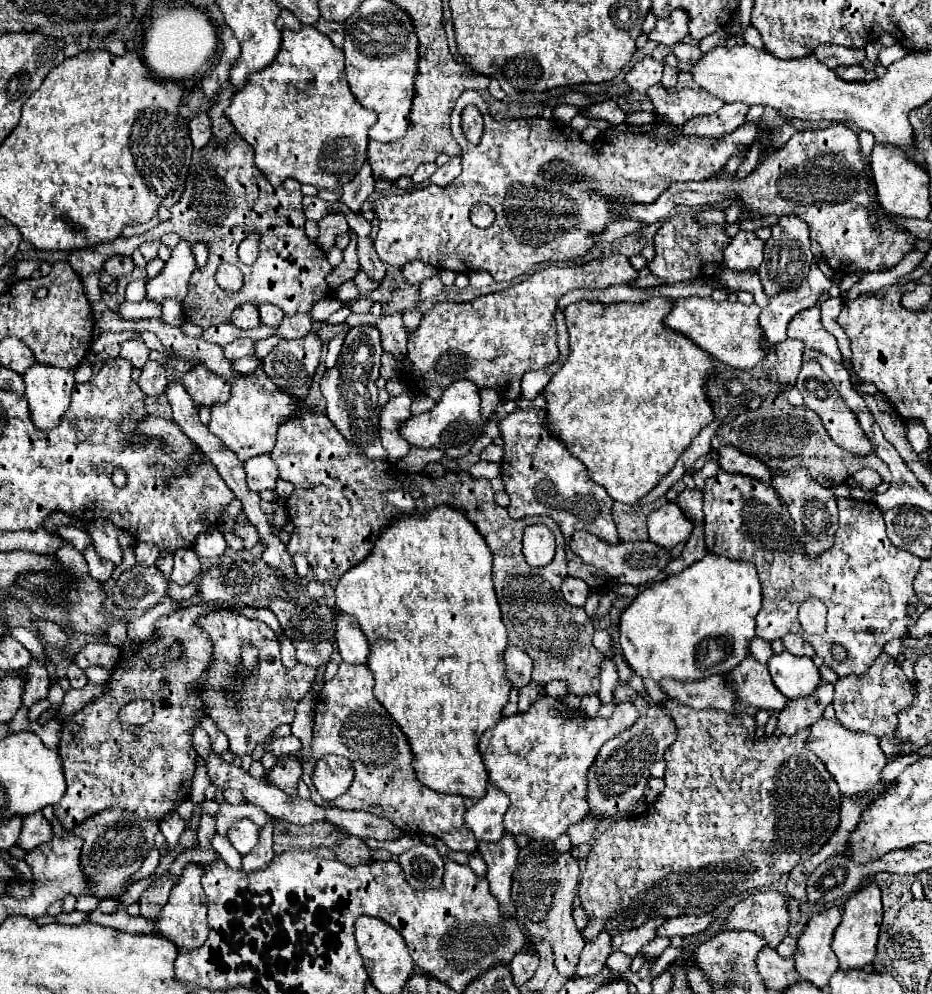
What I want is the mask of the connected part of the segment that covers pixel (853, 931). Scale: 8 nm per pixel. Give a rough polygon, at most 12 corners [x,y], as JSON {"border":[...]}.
{"border":[[875,884],[851,894],[835,930],[839,968],[865,968],[883,918]]}

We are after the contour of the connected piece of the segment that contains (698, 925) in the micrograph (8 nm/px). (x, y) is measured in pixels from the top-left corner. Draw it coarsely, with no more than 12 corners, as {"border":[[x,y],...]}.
{"border":[[713,916],[665,918],[657,936],[689,936],[703,932]]}

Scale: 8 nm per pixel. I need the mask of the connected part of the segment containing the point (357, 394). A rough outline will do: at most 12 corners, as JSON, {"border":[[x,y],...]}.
{"border":[[375,326],[347,332],[321,378],[327,418],[375,460],[383,354]]}

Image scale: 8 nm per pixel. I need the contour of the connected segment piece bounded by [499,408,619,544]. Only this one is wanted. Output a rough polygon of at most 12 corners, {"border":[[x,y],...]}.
{"border":[[499,422],[509,516],[617,544],[613,498],[545,424]]}

